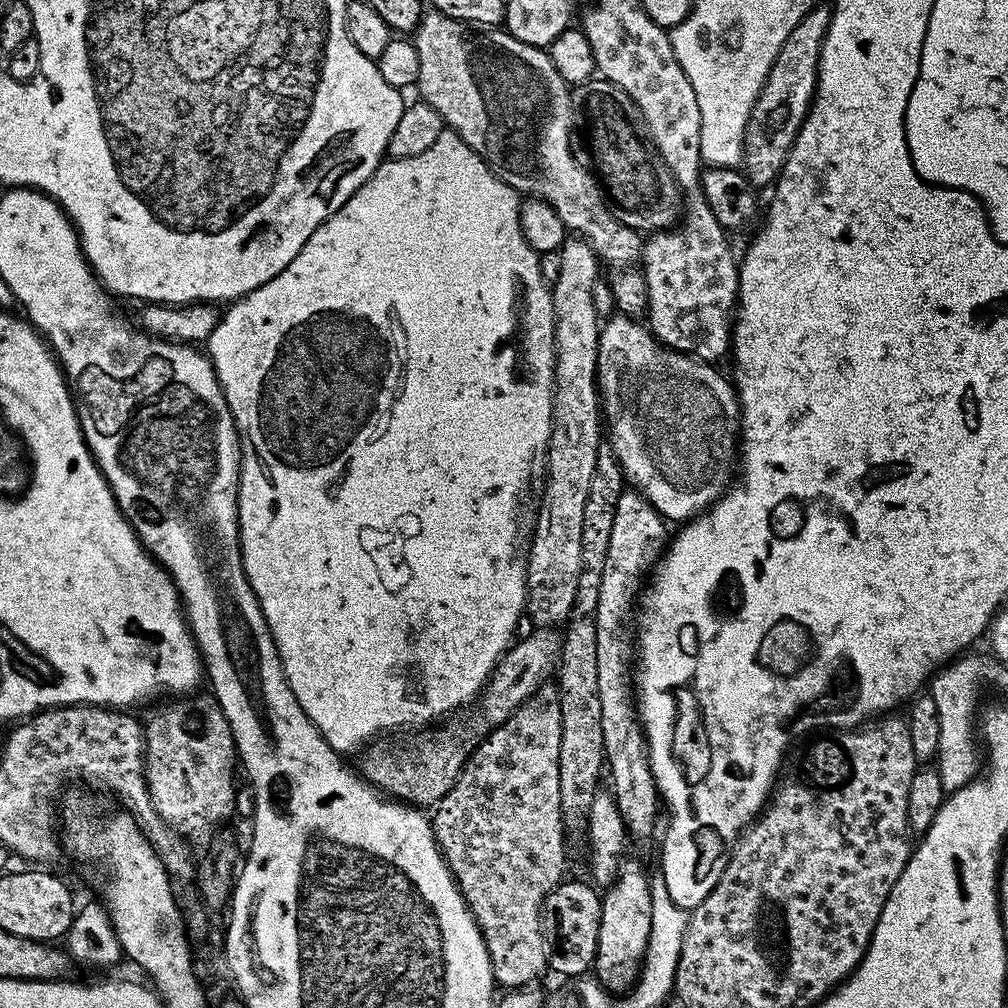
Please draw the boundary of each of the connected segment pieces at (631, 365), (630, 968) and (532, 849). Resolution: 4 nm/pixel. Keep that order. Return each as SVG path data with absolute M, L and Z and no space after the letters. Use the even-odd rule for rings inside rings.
M616 314L605 319L599 331L599 401L606 421L606 440L613 446L625 481L645 496L665 521L696 519L728 491L738 468L740 400L733 381L707 360L664 347L639 319Z
M625 859L616 879L601 897L598 950L594 971L597 979L612 992L629 989L637 979L643 958L646 955L650 936L652 900L647 871L636 860Z
M544 682L509 720L496 725L477 744L476 749L473 750L464 764L464 769L460 771L460 776L445 791L448 793L441 798L436 813L431 813L430 816L432 832L436 835L436 845L439 846L444 860L448 863L448 868L452 871L456 885L460 887L460 892L464 895L464 901L467 902L468 909L472 911L476 925L480 927L482 938L486 942L486 950L490 954L490 962L492 963L492 979L499 987L501 984L501 989L504 990L531 985L548 968L549 945L546 943L546 932L542 927L542 909L544 899L556 889L557 884L561 883L566 876L566 873L564 873L564 837L566 837L566 831L563 824L562 810L559 806L558 764L561 741L562 718L560 717L559 708L559 690L555 683Z

